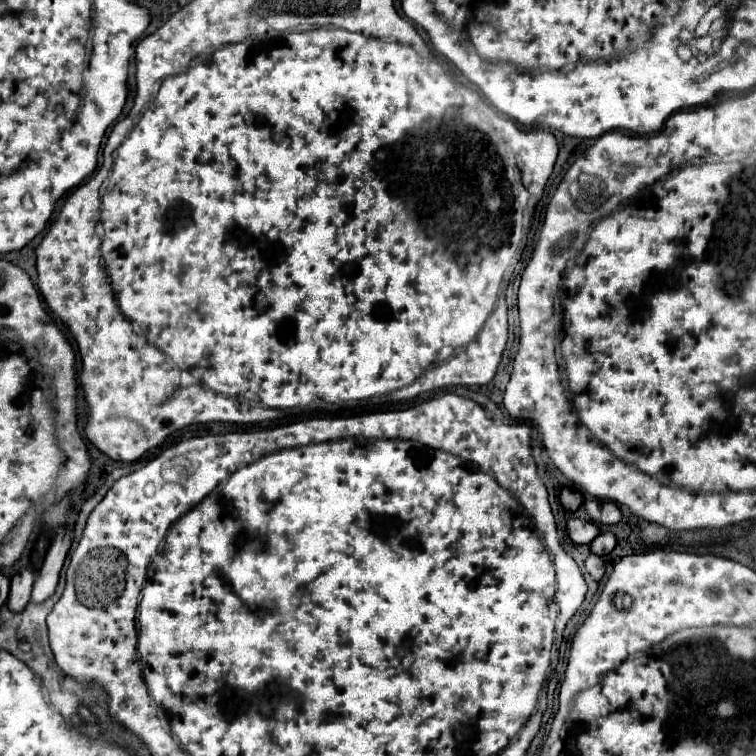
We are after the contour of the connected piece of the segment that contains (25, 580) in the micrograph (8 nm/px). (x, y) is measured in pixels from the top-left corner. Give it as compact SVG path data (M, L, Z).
M22 569L18 575L14 575L10 583L10 595L6 607L14 613L20 613L30 601L32 585L34 585L34 573L30 569Z

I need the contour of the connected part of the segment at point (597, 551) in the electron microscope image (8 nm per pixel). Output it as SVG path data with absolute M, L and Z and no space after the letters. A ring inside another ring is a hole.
M600 533L592 543L590 543L590 549L594 555L600 555L600 557L606 557L608 553L612 553L612 549L616 547L616 537L614 533Z

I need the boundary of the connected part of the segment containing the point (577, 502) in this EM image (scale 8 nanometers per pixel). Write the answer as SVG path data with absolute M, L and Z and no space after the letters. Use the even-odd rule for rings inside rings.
M564 487L562 493L560 493L560 503L564 505L566 511L576 511L584 503L584 497L582 497L582 493L578 489Z

